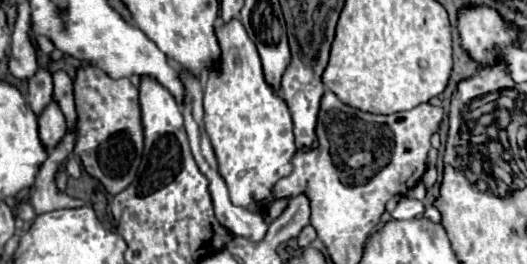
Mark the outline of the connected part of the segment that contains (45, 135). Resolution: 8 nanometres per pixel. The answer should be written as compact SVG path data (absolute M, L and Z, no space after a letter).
M52 100L46 106L46 110L40 114L38 122L40 122L40 138L46 144L46 148L52 150L58 144L58 140L66 134L66 118L56 100Z

